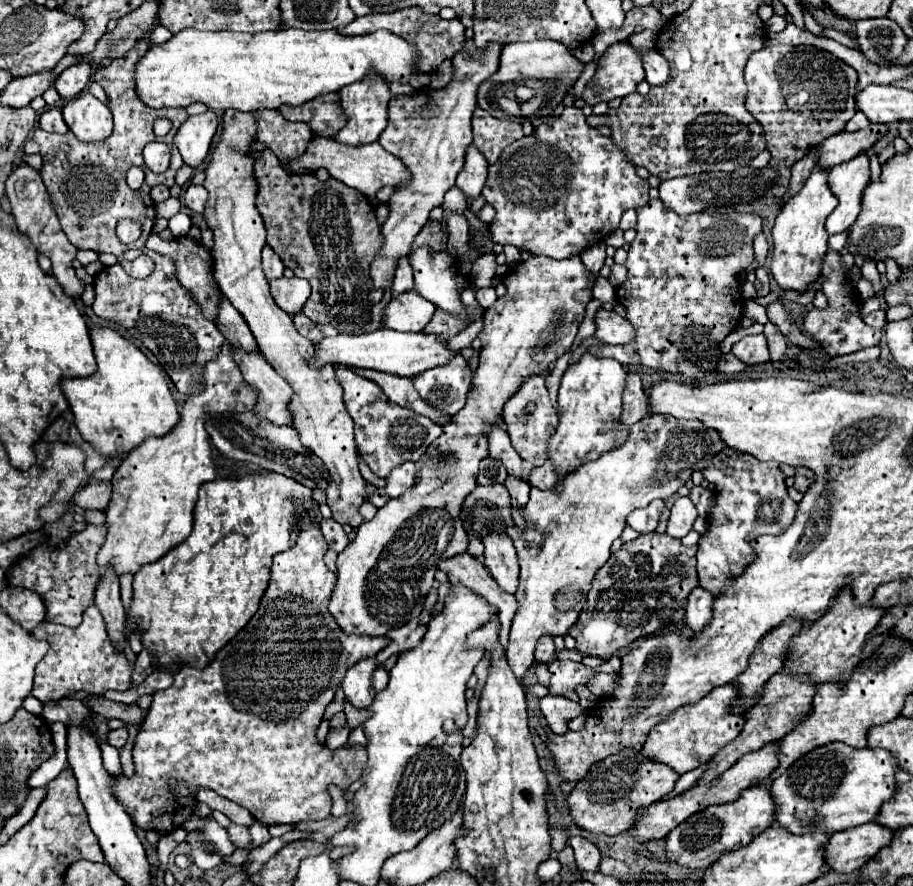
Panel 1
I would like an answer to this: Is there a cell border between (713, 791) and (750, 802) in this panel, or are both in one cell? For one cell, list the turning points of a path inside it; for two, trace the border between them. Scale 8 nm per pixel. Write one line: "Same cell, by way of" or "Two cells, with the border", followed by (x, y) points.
Two cells, with the border (666, 837), (678, 824), (684, 822), (686, 818), (689, 818), (697, 811), (705, 810), (708, 806), (733, 802), (741, 798), (744, 790), (762, 783)

